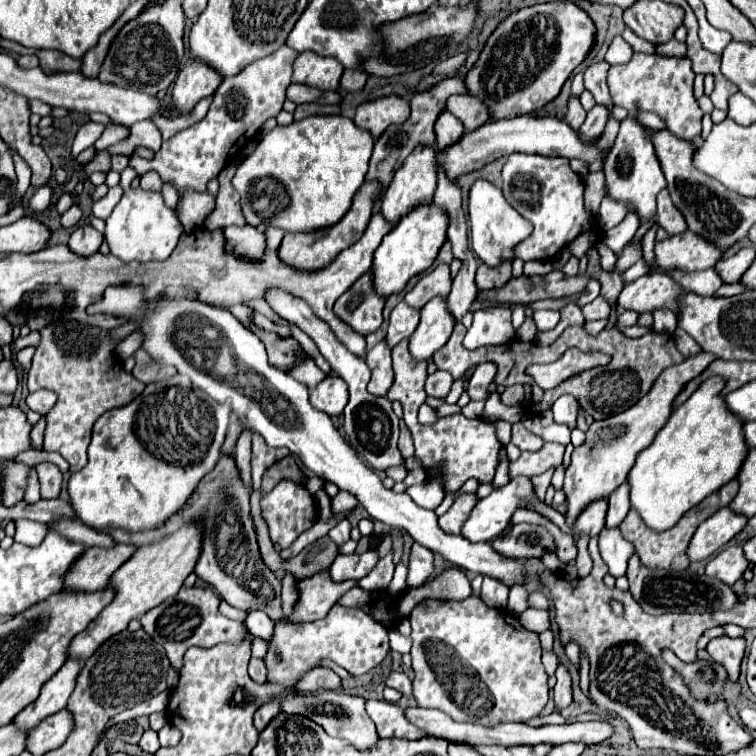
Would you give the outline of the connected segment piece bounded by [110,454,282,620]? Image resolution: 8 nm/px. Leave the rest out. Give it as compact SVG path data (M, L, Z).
M222 454L216 468L210 474L206 474L204 480L200 480L192 500L188 500L188 504L184 504L184 508L172 516L164 526L145 532L110 532L110 534L116 536L116 542L141 547L167 538L185 523L202 522L202 552L194 572L202 580L212 584L230 606L240 610L260 608L268 612L272 620L278 620L282 616L280 608L282 584L260 556L254 522L250 516L250 492L252 488L248 488L242 482L234 456Z

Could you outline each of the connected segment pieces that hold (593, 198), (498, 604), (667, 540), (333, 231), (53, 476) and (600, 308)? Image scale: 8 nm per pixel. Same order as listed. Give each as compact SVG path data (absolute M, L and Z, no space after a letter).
M592 172L586 178L586 192L584 192L584 206L592 218L596 216L602 198L604 198L604 172Z
M484 578L482 584L482 594L480 598L484 600L484 604L488 604L490 608L506 608L506 600L508 600L508 586L502 584L496 578Z
M730 480L730 482L728 482L726 486L722 486L718 492L710 494L710 496L708 496L706 500L702 500L698 506L694 506L692 510L688 510L688 512L680 518L680 522L678 522L676 526L672 526L670 530L664 530L664 532L652 532L650 528L644 526L644 522L640 520L640 516L636 516L636 512L630 510L628 516L624 518L624 522L620 524L620 532L622 532L622 536L624 536L628 542L634 544L636 554L638 554L638 558L640 558L640 562L642 562L644 566L648 566L648 568L652 568L652 570L656 570L656 568L658 568L658 570L684 570L684 568L690 564L688 558L686 558L686 546L688 546L690 538L694 536L698 524L700 524L702 520L706 520L708 516L712 516L712 512L716 512L716 510L728 506L730 500L736 496L736 492L738 492L738 480Z
M362 186L352 200L352 208L344 214L344 218L340 222L336 222L334 226L328 226L328 228L312 230L312 232L284 234L284 240L278 248L278 256L290 268L296 268L300 272L318 272L318 270L326 268L326 264L332 262L342 250L346 250L348 246L356 244L362 238L362 234L370 222L370 216L372 216L372 188Z
M42 462L36 466L38 480L42 488L42 498L58 498L60 486L62 486L62 472L52 462Z
M598 296L590 304L582 306L582 314L586 320L606 320L610 316L610 310L612 310L610 304L602 296Z

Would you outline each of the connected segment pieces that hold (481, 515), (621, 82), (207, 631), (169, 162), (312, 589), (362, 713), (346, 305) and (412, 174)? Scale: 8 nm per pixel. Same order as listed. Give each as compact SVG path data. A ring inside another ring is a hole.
M516 476L516 478L512 478L506 486L494 488L490 496L482 498L480 504L476 504L476 508L472 510L472 516L466 520L466 524L464 524L464 528L462 528L462 536L468 538L470 542L482 542L482 540L492 540L492 538L500 536L500 534L510 526L512 514L522 506L522 502L526 502L526 504L532 506L532 508L536 508L540 514L548 516L548 518L550 518L552 522L556 522L556 524L560 524L560 522L564 520L564 516L562 516L558 510L554 510L552 506L546 506L546 504L536 496L534 484L532 484L532 480L530 480L528 476Z
M634 54L630 62L612 66L608 70L608 88L612 102L616 106L626 108L630 114L638 110L648 110L658 114L666 128L680 140L692 140L700 134L702 126L702 110L694 98L692 90L694 72L692 62L688 58L674 58L674 56L660 56L660 54Z
M180 588L180 592L150 612L146 612L140 622L142 628L166 650L166 656L172 664L182 664L182 656L190 646L206 646L228 642L228 644L242 644L244 640L250 640L250 652L256 658L264 658L266 642L258 636L252 636L242 622L230 620L218 612L218 596L210 588Z
M284 46L274 54L248 64L240 74L224 78L214 92L208 114L200 122L176 132L172 138L162 142L162 148L154 154L152 160L133 154L129 158L130 167L138 175L146 170L156 170L164 184L172 184L178 190L178 196L184 196L186 190L204 192L206 184L216 178L220 170L244 148L244 144L260 130L264 120L276 116L282 110L284 88L290 84L296 56L296 50Z
M324 568L318 574L302 580L298 584L300 604L294 608L290 620L294 622L314 622L328 614L328 610L350 590L358 586L356 580L334 582L330 578L330 570Z
M332 690L318 692L318 694L304 694L304 696L294 694L294 696L288 696L288 714L308 716L316 724L320 724L330 736L346 740L350 746L358 750L368 750L376 746L376 742L380 740L376 726L366 712L366 700L360 696L350 696L344 692L332 692Z
M372 274L360 276L334 304L334 314L346 322L354 332L368 336L382 324L384 298L374 294Z
M420 148L420 152L408 156L408 160L396 170L396 176L382 198L382 216L396 226L402 216L406 216L412 208L432 204L436 192L436 160L434 160L434 148Z

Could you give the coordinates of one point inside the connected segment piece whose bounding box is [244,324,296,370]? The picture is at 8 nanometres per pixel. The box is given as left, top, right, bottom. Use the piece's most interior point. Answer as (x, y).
(279, 352)

